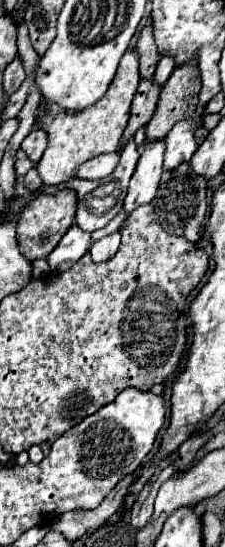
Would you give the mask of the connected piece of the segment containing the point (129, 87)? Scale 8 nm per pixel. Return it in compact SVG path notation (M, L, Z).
M129 47L119 63L117 75L115 75L113 83L109 85L109 91L101 97L101 103L95 103L93 107L87 107L85 111L75 113L75 111L61 111L61 107L57 107L57 103L45 103L45 99L41 99L37 117L35 117L35 125L39 125L39 129L43 129L49 137L47 151L43 153L43 157L37 165L43 185L59 187L67 179L71 179L73 173L85 161L89 161L101 153L117 151L119 141L121 141L123 131L129 121L129 109L131 109L133 95L137 91L137 83L139 83L139 55L133 47Z

